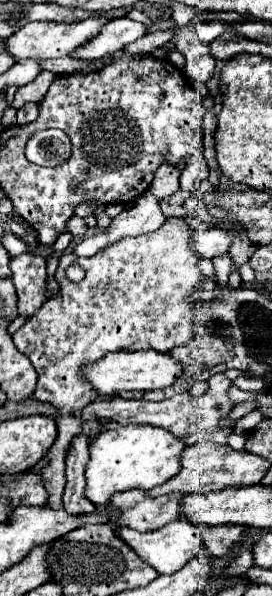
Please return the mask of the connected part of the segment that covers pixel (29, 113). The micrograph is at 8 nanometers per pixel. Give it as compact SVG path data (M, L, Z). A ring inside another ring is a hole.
M26 103L22 109L18 109L18 125L28 125L38 119L38 105Z

